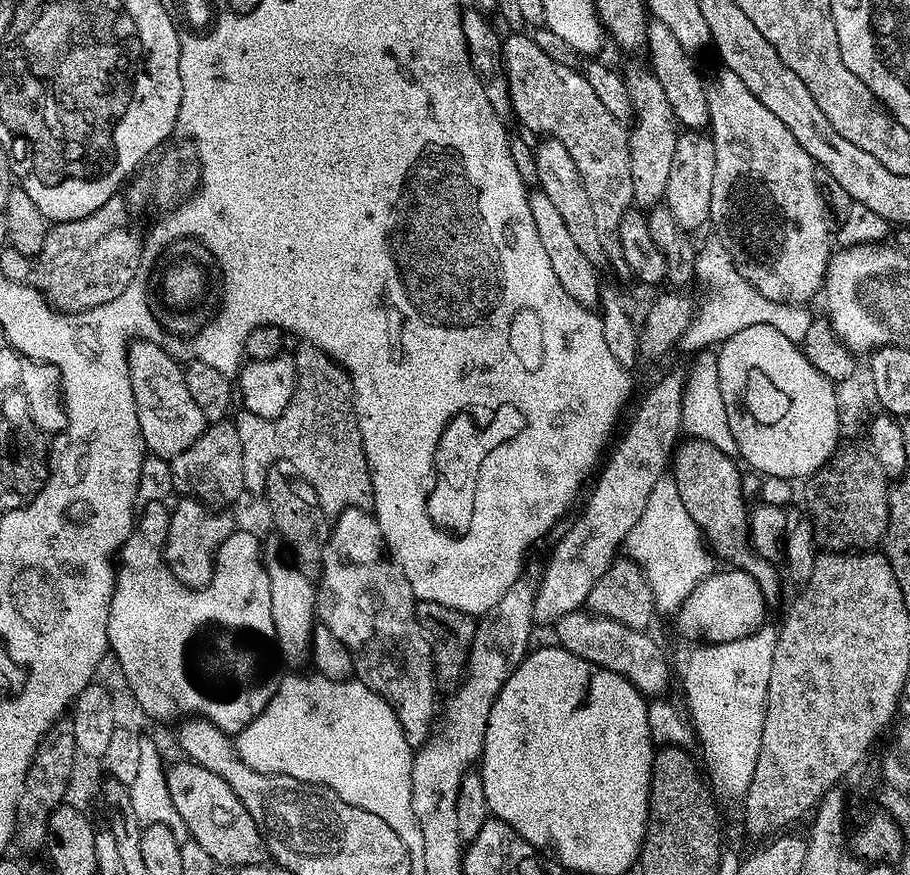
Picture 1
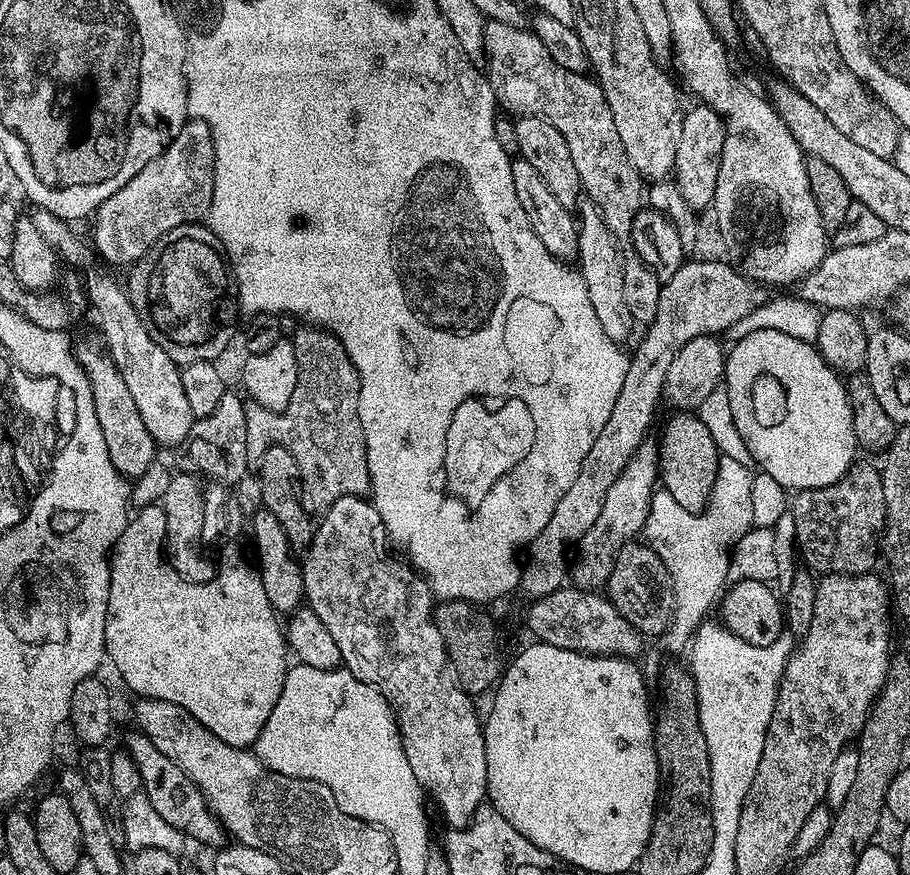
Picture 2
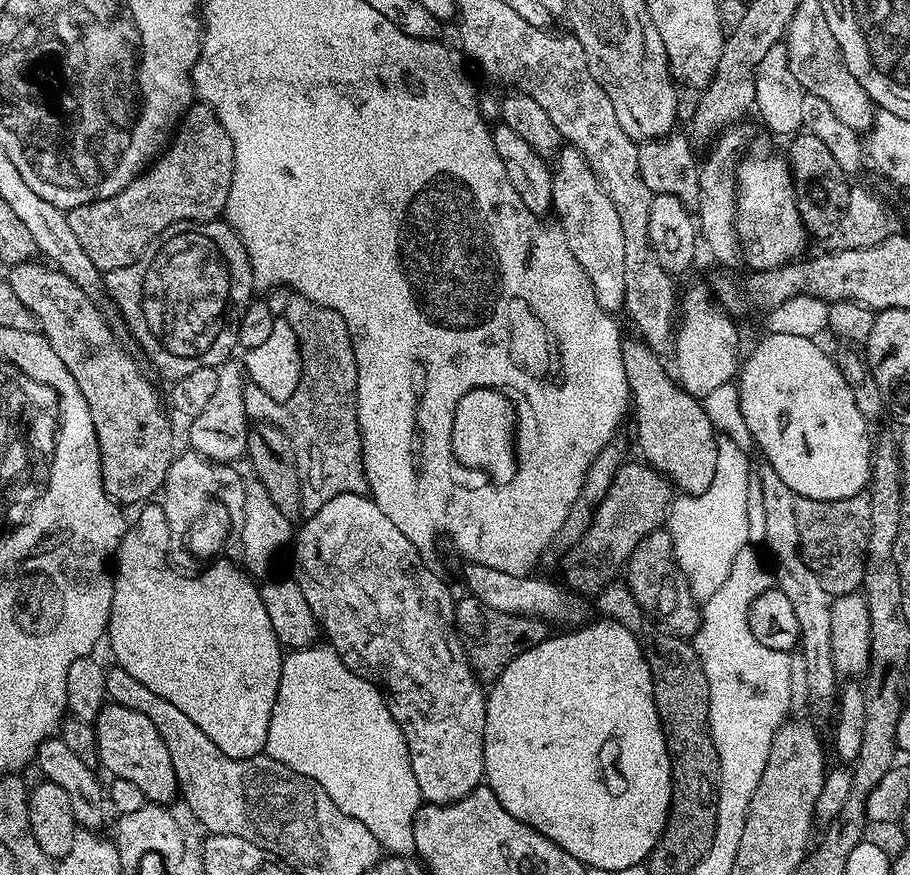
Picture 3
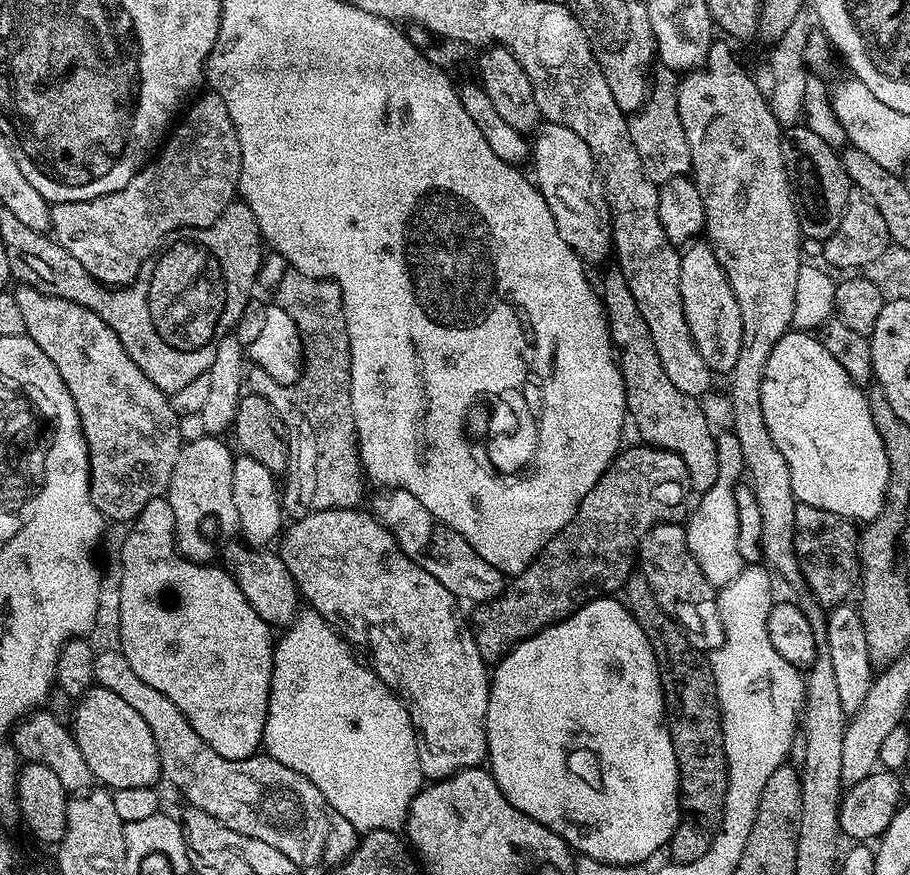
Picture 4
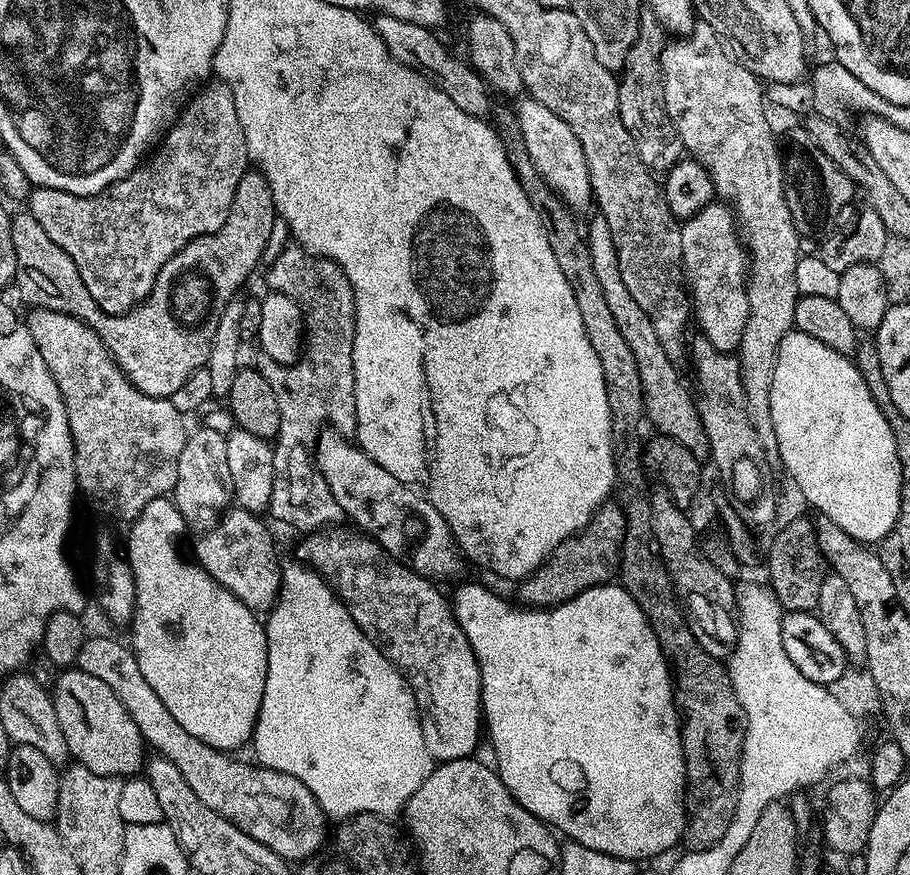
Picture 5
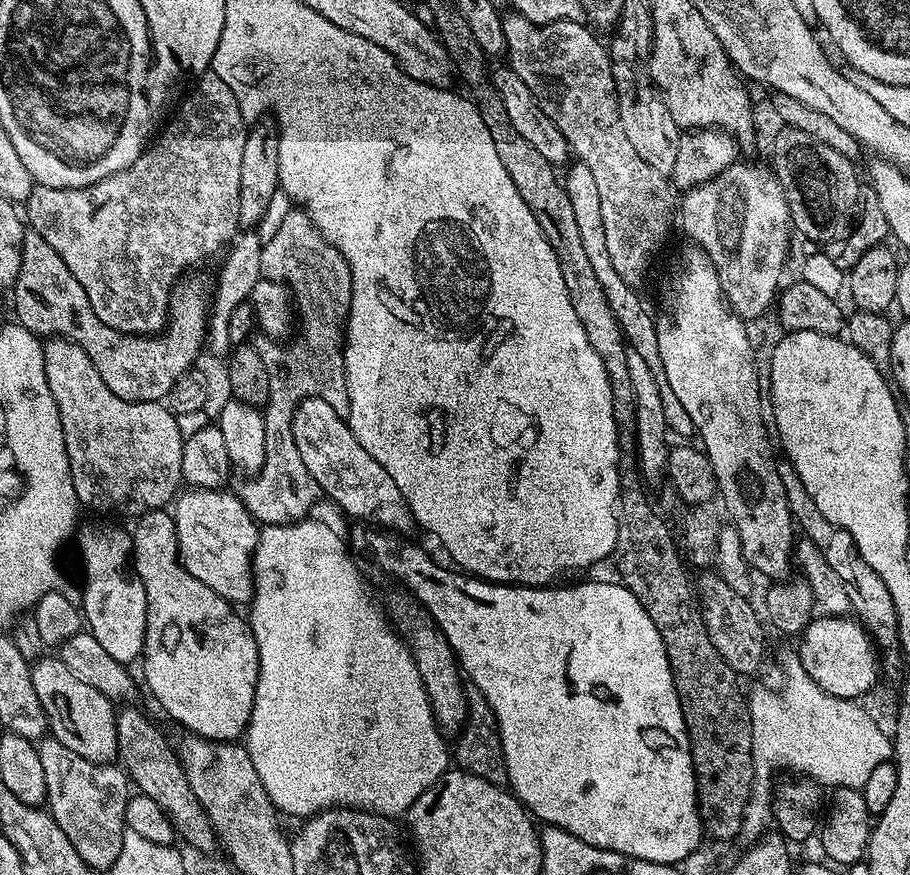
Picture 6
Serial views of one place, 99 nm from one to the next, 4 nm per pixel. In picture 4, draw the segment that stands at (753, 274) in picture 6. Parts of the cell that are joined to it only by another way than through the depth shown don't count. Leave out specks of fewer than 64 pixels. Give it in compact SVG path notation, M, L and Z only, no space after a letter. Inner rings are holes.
M692 242L683 249L680 293L686 322L690 326L690 338L694 338L694 346L698 346L702 362L706 362L713 373L731 373L734 362L738 362L738 350L742 350L742 314L738 310L738 298L734 298L734 290L711 244Z

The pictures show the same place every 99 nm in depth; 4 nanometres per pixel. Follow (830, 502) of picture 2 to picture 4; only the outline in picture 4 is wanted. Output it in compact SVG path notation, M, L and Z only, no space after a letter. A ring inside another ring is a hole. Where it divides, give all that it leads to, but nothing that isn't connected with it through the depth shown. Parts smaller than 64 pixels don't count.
M797 503L794 510L794 546L796 557L800 563L800 573L804 576L804 584L809 588L817 604L835 606L849 599L851 592L855 593L860 579L860 556L856 552L858 543L858 528L853 521L844 516L834 514L830 510L818 510L818 506Z

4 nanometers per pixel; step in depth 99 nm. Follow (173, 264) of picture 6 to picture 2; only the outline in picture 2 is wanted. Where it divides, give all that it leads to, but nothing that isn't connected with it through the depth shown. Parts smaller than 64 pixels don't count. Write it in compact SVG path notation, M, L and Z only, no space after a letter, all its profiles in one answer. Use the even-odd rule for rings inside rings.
M189 118L178 134L122 190L110 194L91 217L91 247L110 264L131 266L141 260L152 244L183 224L203 221L214 198L214 142L206 122Z

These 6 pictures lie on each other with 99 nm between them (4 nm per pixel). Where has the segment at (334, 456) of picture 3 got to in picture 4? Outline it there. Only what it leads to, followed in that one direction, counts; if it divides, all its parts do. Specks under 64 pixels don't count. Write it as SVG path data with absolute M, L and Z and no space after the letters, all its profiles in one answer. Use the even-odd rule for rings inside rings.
M288 270L274 291L275 307L286 310L290 318L294 318L294 326L298 326L298 334L304 347L304 369L293 384L276 384L266 370L255 366L246 372L246 384L255 395L266 398L270 406L282 418L288 431L290 446L290 462L286 479L282 484L282 503L285 513L296 518L309 511L308 496L316 500L315 511L327 508L354 508L364 496L366 473L360 462L360 444L356 441L356 427L352 413L352 374L353 366L350 358L350 334L348 319L344 313L344 299L340 287L333 280L319 280L295 270Z

